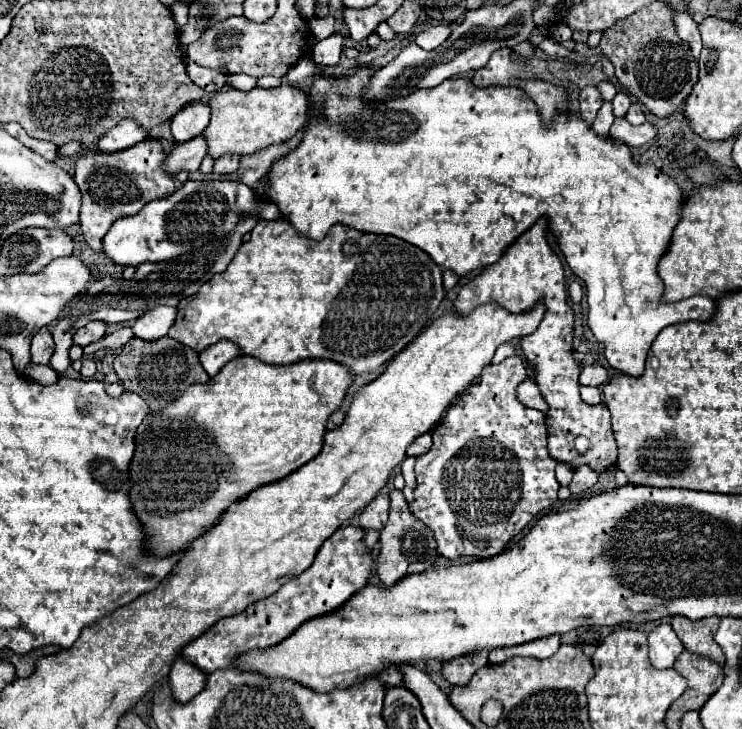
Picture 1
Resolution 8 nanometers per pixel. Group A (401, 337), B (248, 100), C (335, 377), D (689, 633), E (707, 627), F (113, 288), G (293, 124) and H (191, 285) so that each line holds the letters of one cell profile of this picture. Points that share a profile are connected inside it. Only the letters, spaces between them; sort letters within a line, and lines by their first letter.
A
B G
C
D E
F H

